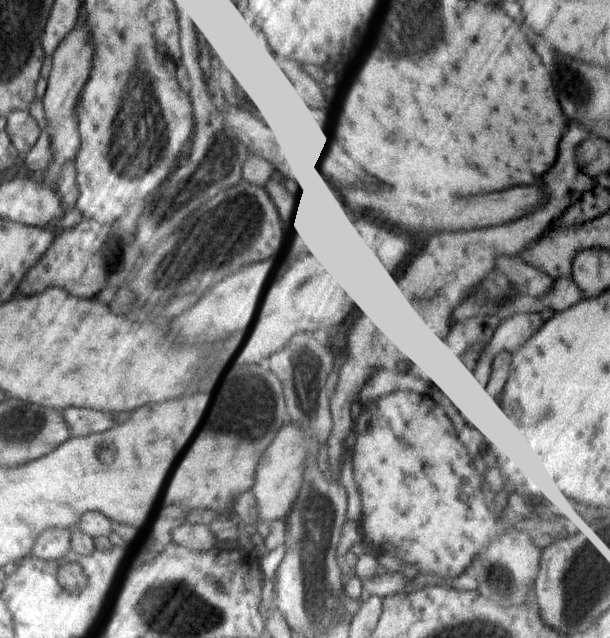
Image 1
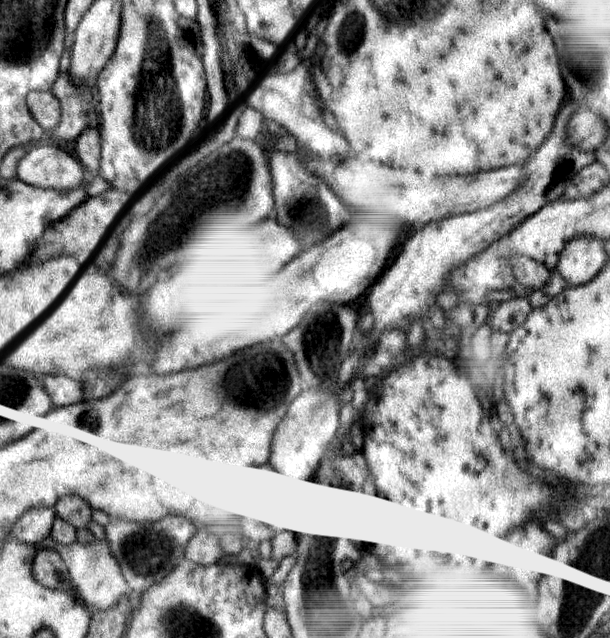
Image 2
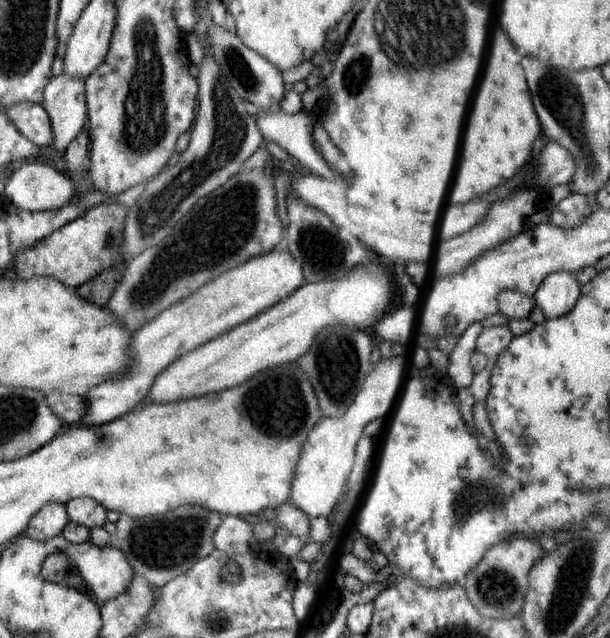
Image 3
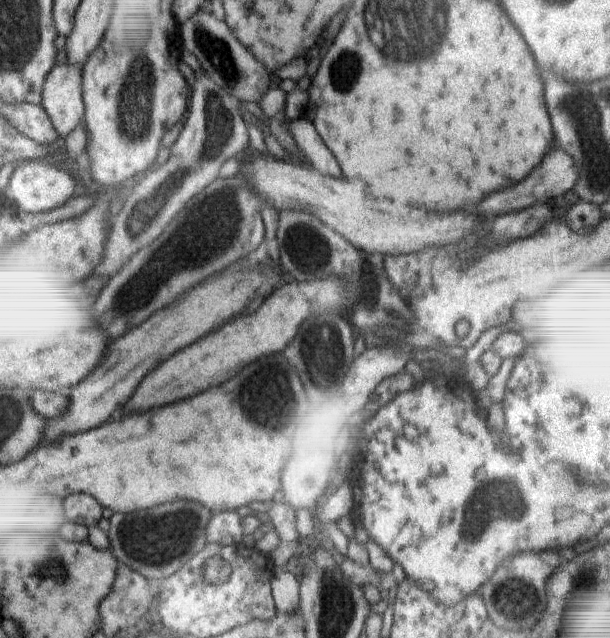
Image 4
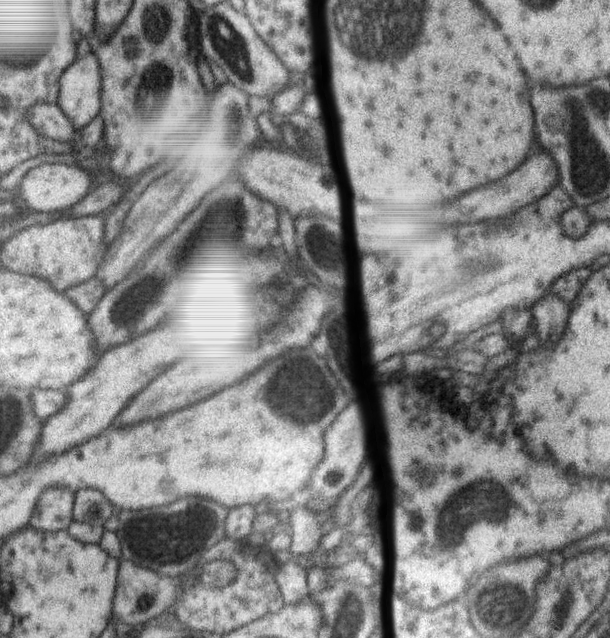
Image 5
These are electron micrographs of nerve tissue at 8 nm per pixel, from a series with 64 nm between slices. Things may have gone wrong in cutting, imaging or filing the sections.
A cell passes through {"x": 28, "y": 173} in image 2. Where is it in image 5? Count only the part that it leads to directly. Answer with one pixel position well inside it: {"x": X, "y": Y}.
{"x": 52, "y": 187}

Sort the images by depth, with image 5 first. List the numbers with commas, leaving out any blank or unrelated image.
5, 4, 3, 2, 1

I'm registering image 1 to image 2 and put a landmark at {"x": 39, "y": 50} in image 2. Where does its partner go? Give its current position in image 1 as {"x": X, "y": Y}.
{"x": 20, "y": 69}

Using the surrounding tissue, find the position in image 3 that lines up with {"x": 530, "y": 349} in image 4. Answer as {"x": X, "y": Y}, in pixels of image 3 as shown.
{"x": 517, "y": 344}

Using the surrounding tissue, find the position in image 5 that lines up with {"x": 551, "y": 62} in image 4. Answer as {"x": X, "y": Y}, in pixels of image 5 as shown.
{"x": 540, "y": 63}

